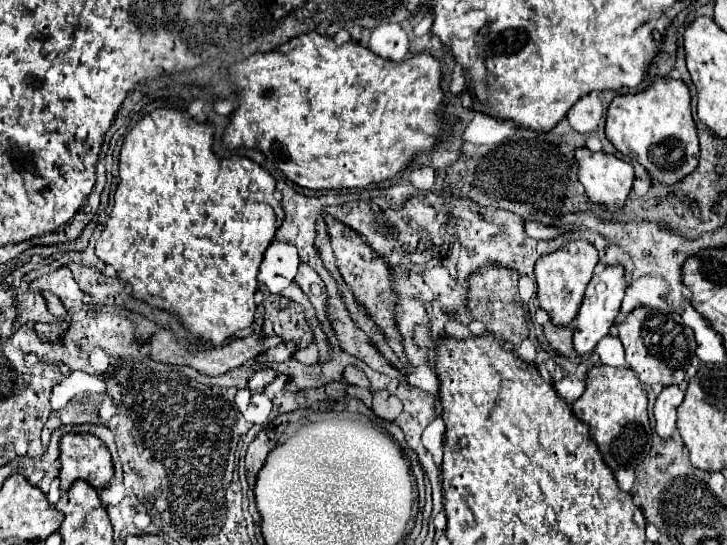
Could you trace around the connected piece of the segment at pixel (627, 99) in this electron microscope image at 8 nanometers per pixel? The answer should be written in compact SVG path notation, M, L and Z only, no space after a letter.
M657 76L639 94L621 94L607 108L607 140L627 158L637 160L663 184L675 184L697 168L699 140L691 116L691 96L683 80Z

